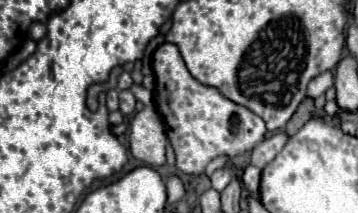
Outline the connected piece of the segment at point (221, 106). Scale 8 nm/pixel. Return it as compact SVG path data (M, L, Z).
M164 43L154 51L152 69L156 73L154 103L166 123L168 139L176 151L176 167L188 175L204 173L210 159L226 155L230 159L252 151L268 135L266 123L250 109L222 97L218 89L198 83L186 69L176 45Z

